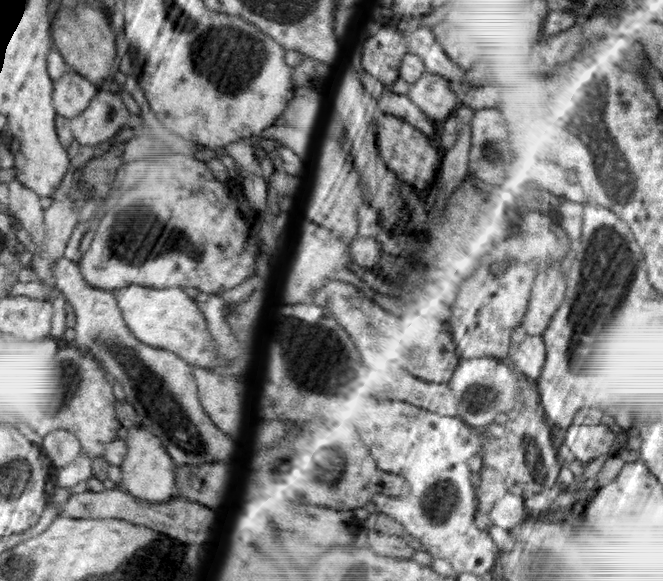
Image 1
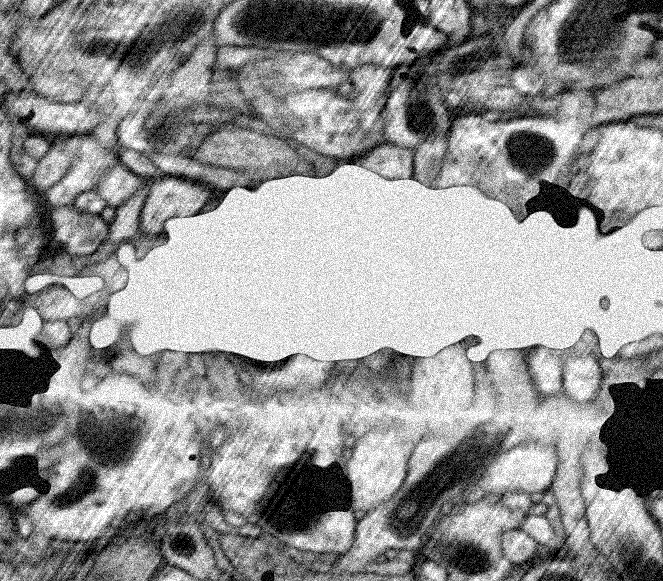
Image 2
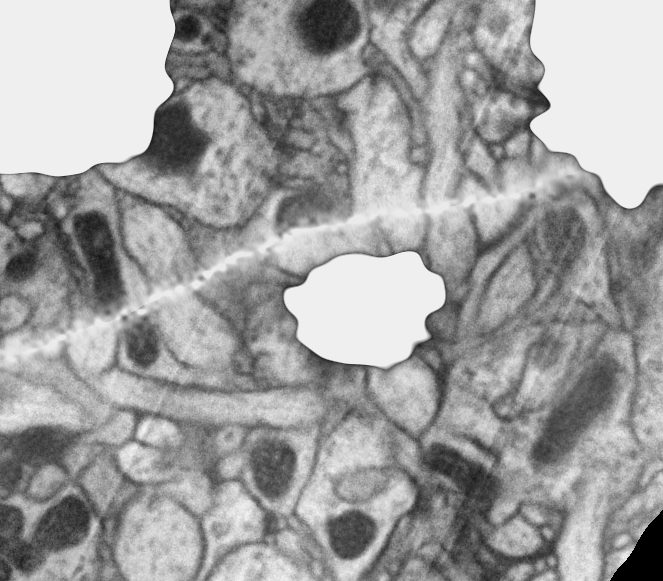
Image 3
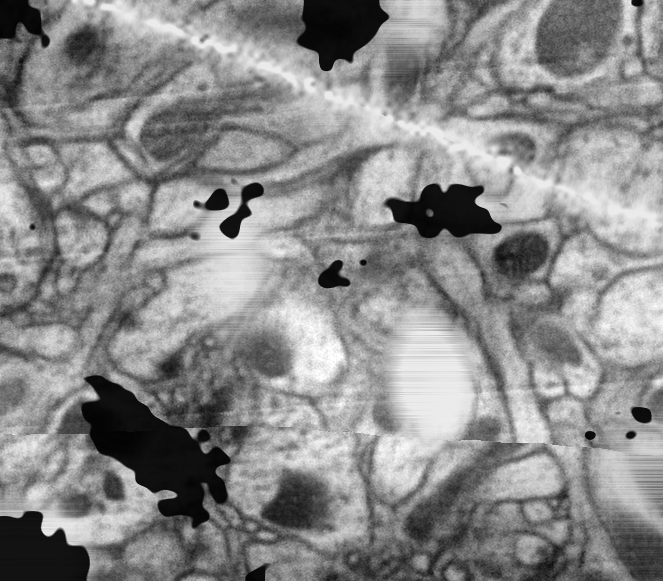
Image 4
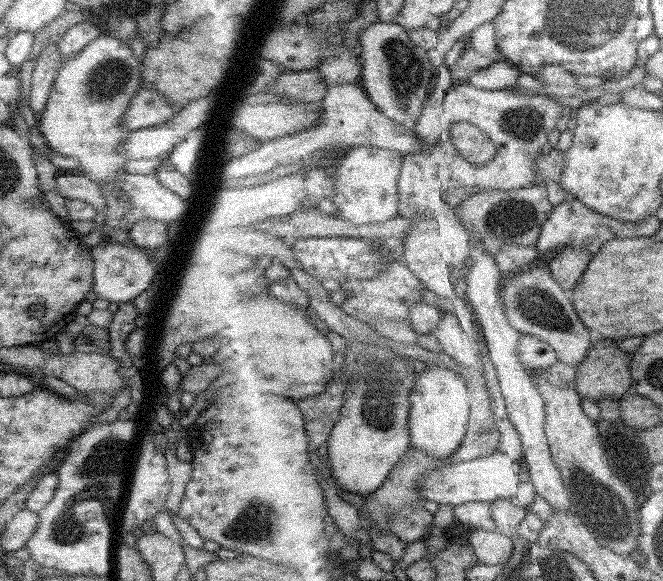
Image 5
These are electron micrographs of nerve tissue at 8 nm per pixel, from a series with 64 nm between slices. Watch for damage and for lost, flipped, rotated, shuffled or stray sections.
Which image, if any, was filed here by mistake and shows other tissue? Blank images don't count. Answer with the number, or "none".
none

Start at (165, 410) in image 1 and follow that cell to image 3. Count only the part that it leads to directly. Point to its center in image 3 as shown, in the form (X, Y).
(118, 291)

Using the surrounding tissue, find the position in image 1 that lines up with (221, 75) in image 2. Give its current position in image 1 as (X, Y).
(555, 207)

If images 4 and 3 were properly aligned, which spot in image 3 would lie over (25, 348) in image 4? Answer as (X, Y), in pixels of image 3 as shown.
(432, 8)

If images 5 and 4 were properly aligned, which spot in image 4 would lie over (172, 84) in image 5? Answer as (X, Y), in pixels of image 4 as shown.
(130, 50)

